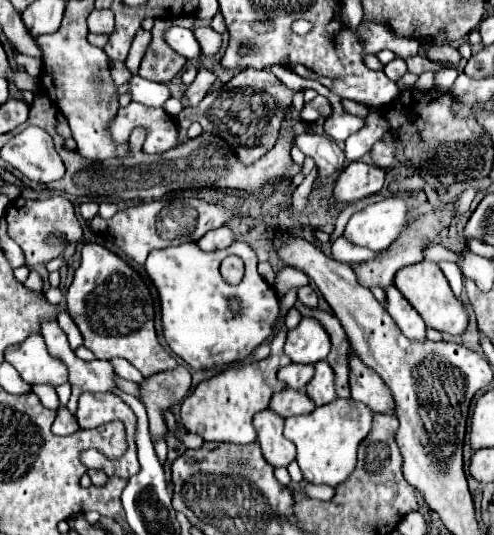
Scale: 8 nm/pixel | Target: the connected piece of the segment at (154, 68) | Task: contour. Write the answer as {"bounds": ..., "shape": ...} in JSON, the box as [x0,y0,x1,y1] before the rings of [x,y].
{"bounds":[137,18,187,82],"shape":[[[163,18],[155,20],[151,28],[149,48],[145,50],[145,56],[137,72],[141,78],[153,80],[153,82],[167,82],[185,66],[187,60],[181,54],[173,52],[163,40],[163,32],[169,26],[171,26],[169,20],[163,20]]]}

